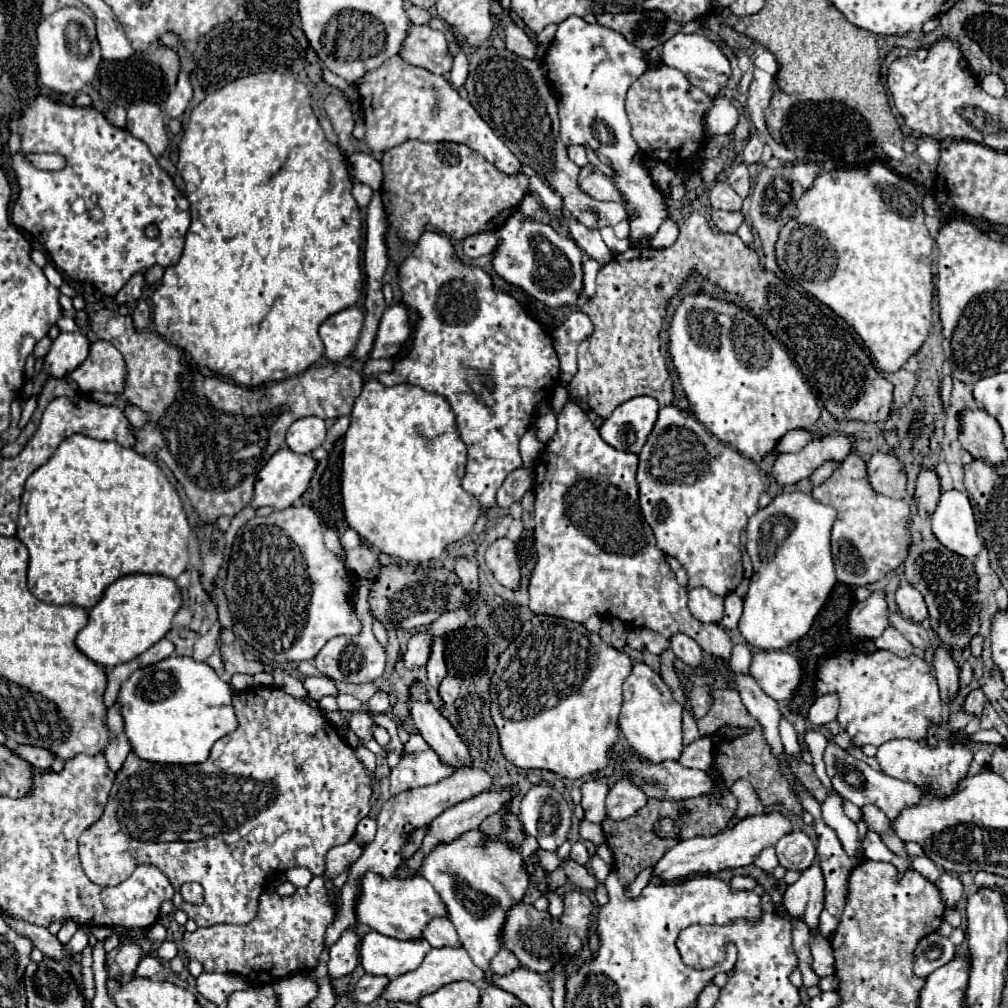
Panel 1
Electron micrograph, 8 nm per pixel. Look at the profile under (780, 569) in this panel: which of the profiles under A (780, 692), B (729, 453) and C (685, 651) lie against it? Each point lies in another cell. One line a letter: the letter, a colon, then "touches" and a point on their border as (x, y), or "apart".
A: touches (773, 649)
B: touches (750, 516)
C: apart

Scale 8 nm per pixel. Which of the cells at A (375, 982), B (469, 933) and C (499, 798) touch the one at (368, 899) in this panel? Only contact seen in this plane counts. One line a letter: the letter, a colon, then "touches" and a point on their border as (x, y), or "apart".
A: apart
B: touches (436, 891)
C: touches (405, 876)

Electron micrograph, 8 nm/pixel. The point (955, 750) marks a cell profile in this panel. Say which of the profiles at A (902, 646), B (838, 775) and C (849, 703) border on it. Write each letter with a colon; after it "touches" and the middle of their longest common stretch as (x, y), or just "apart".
A: apart
B: touches (904, 780)
C: touches (898, 738)

